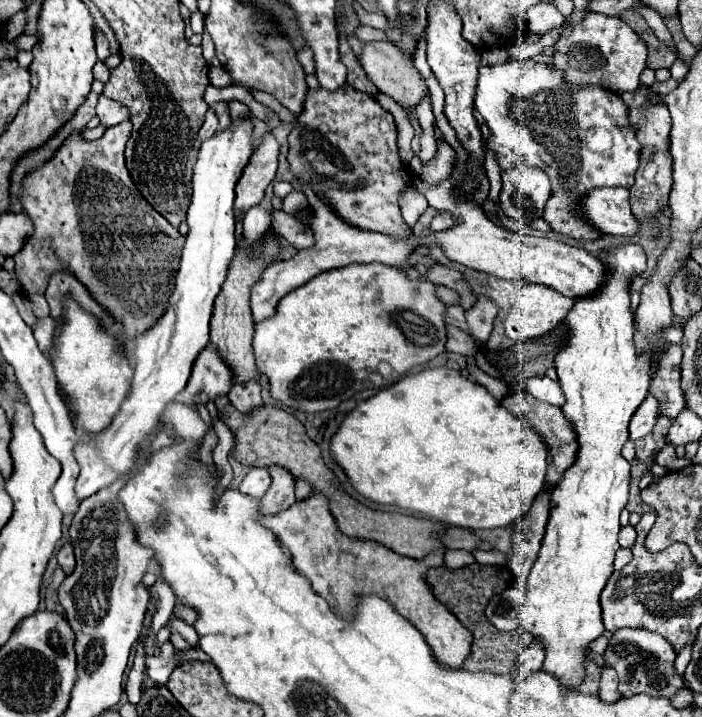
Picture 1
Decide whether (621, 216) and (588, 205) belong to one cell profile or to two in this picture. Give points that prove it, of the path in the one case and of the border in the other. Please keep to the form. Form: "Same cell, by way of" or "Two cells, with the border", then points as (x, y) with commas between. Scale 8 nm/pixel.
Same cell, by way of (605, 213)

